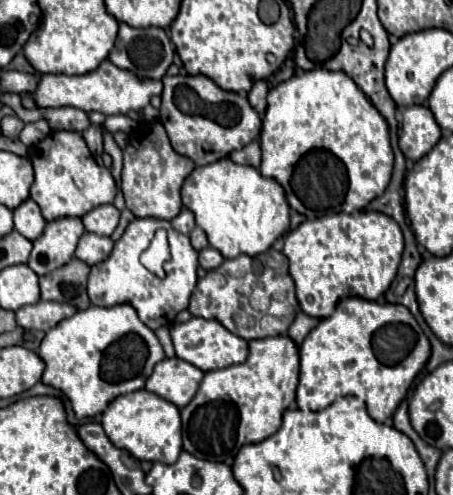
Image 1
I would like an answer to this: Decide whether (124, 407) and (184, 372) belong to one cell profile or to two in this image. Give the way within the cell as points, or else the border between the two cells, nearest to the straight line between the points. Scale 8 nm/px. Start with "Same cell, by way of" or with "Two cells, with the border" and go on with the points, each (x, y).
Two cells, with the border (145, 388), (146, 391), (156, 393), (158, 397), (174, 403), (180, 410)

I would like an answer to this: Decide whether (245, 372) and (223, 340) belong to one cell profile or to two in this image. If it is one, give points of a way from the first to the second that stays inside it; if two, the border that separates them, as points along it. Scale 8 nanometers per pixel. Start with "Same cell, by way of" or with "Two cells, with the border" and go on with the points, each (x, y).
Two cells, with the border (205, 372), (225, 369), (232, 365), (244, 363), (249, 355), (249, 342)

